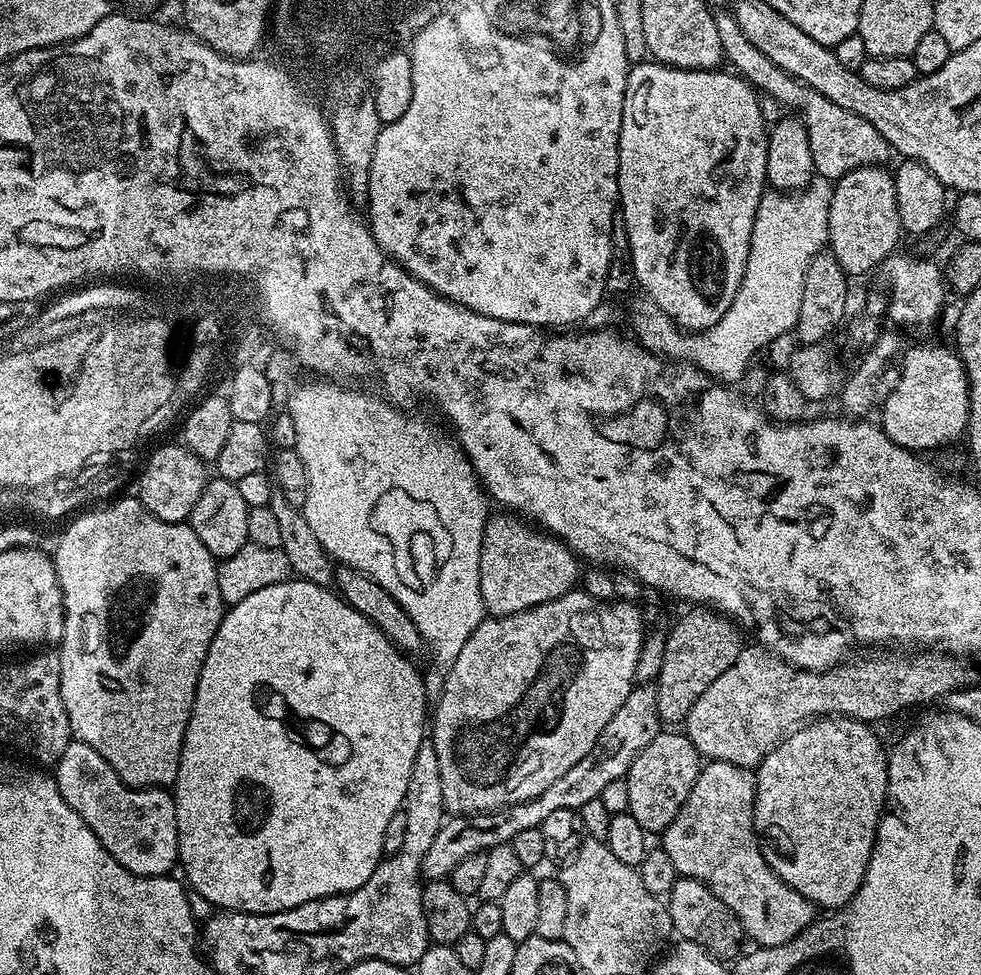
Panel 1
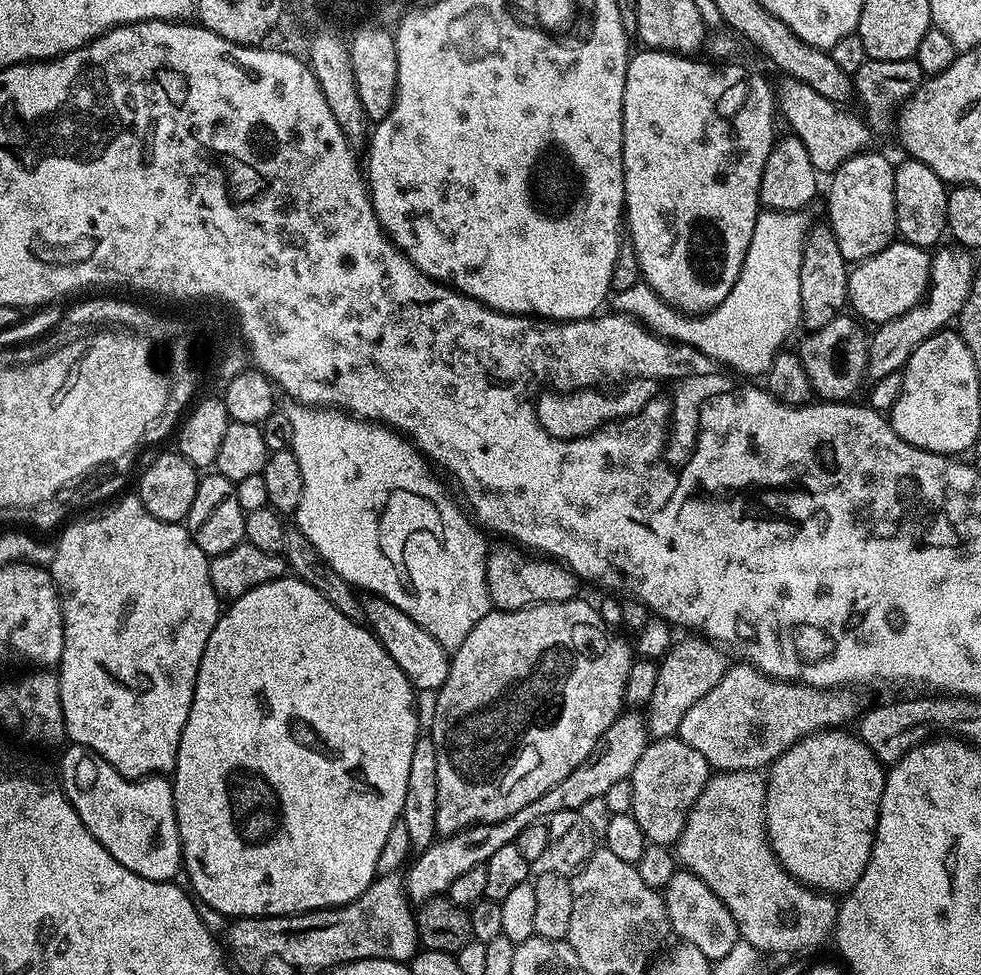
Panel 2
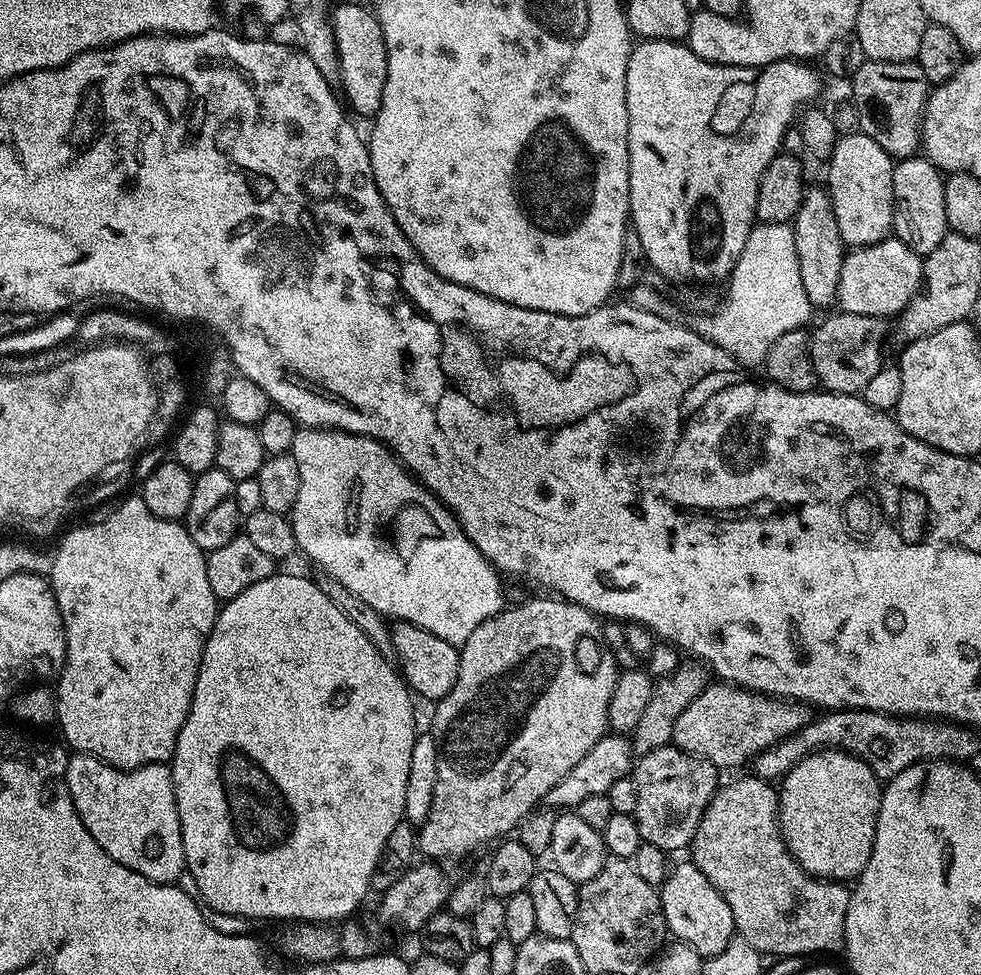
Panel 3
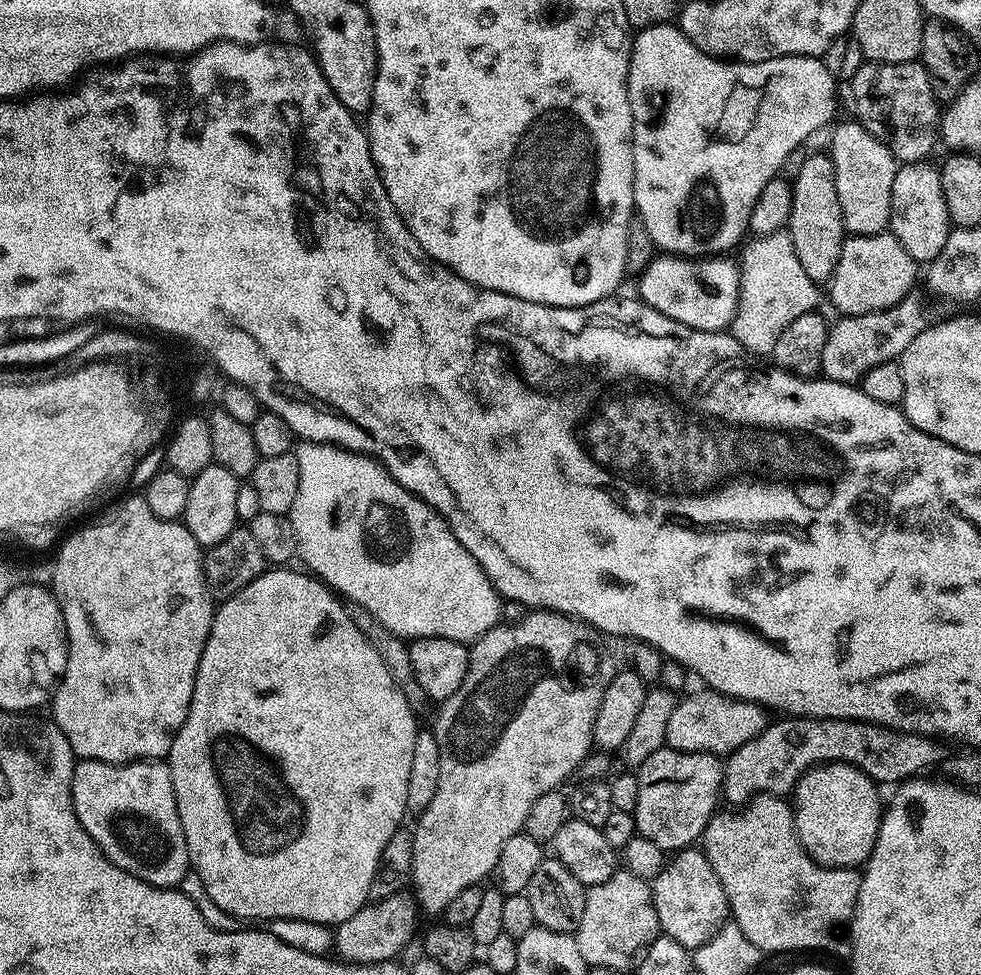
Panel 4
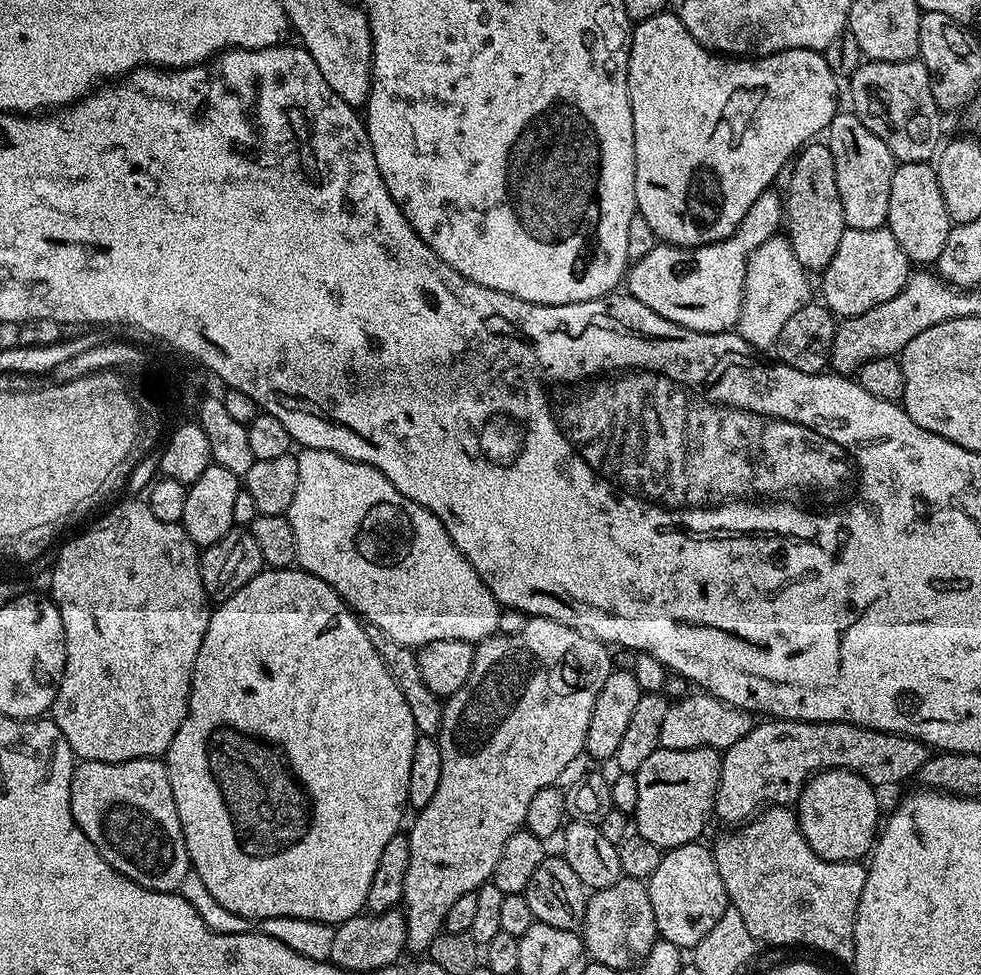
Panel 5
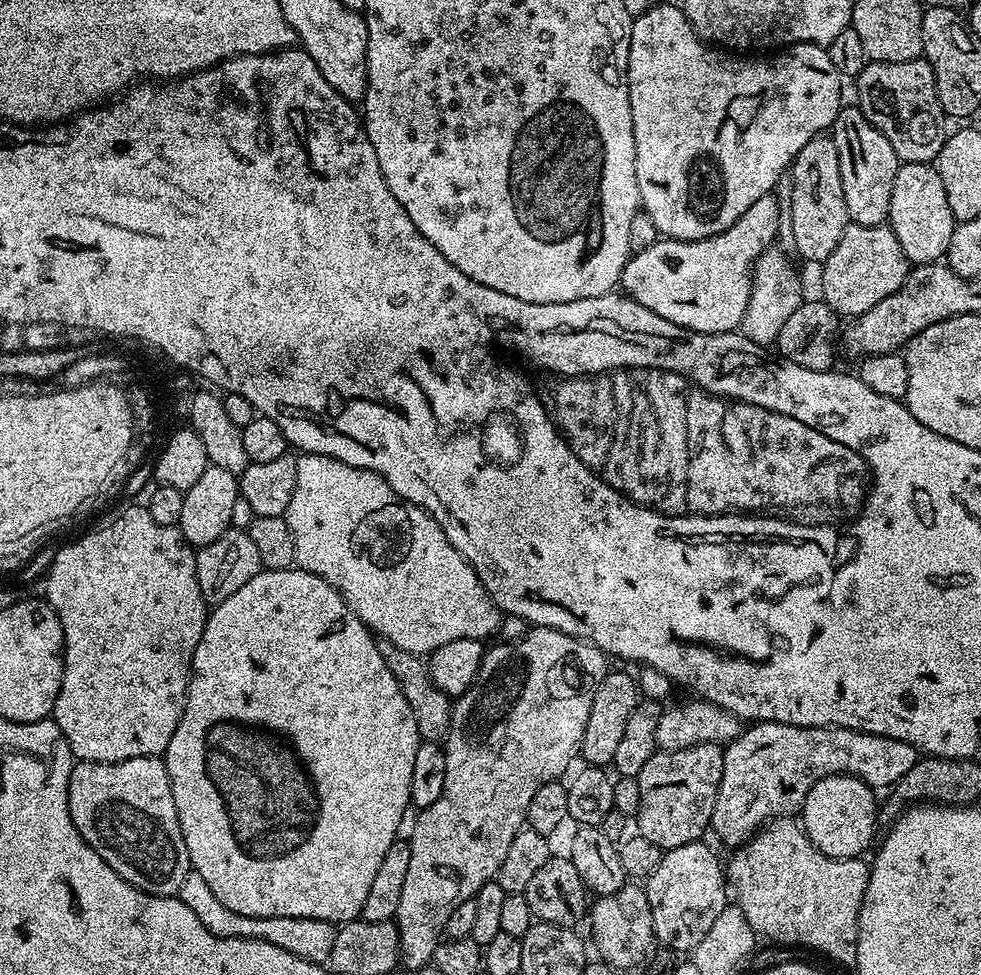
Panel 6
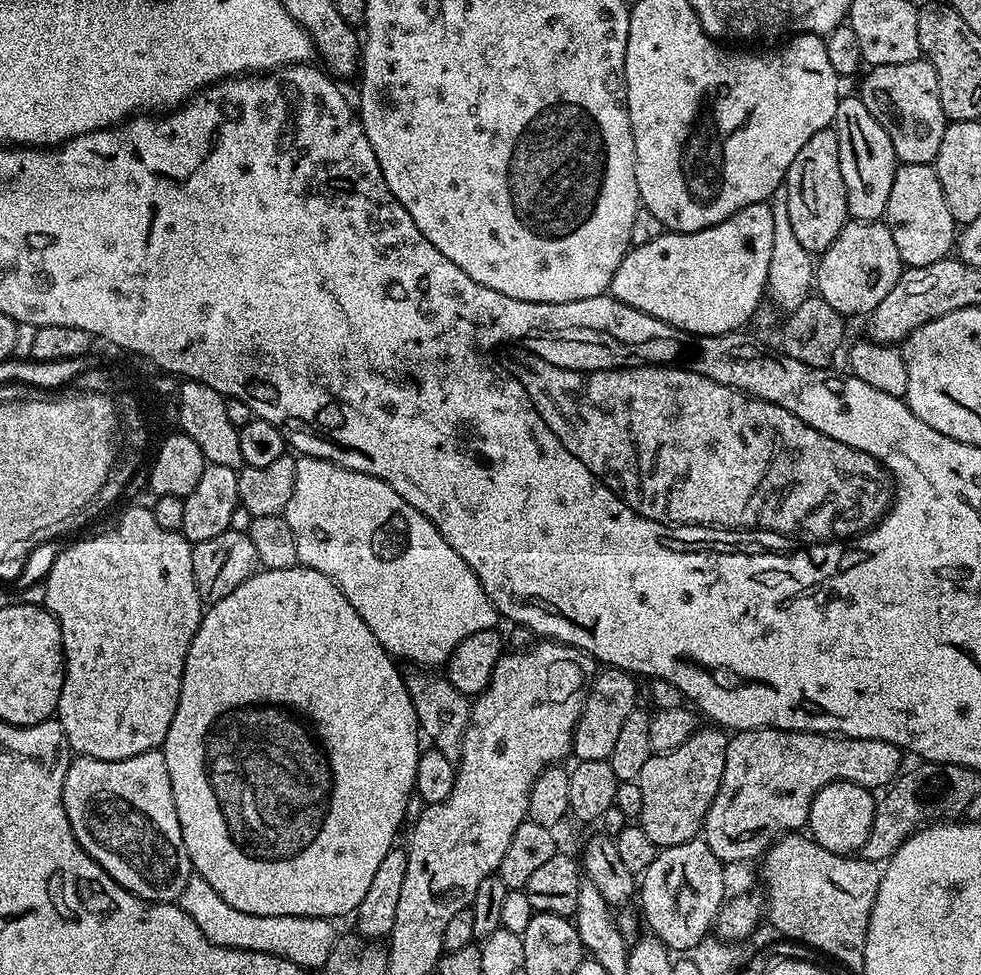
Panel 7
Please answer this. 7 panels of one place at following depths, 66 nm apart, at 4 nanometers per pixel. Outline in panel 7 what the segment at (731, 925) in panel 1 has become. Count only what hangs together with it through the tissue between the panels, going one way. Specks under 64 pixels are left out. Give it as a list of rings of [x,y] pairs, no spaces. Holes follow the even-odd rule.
[[[703,838],[659,849],[654,862],[650,862],[650,866],[638,880],[638,901],[640,900],[641,908],[639,911],[642,913],[643,923],[644,920],[648,923],[647,931],[657,936],[673,953],[691,953],[692,949],[713,931],[716,916],[725,902],[724,872],[726,872],[725,865],[721,864],[714,850],[710,850],[710,846]]]

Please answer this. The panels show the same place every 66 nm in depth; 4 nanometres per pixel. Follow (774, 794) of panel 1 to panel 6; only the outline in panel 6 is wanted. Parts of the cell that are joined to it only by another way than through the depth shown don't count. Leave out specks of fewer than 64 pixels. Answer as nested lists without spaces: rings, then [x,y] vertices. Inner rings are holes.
[[[823,776],[815,780],[810,794],[806,794],[802,809],[802,827],[810,842],[822,854],[839,860],[855,860],[863,857],[868,847],[873,847],[876,836],[877,793],[853,776]]]

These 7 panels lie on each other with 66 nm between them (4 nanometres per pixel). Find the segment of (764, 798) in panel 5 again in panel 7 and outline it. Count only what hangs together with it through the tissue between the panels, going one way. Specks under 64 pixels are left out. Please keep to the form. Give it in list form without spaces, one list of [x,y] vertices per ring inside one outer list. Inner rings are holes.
[[[781,728],[737,731],[726,746],[726,770],[722,770],[718,794],[704,819],[702,838],[725,866],[740,864],[743,860],[755,861],[763,857],[781,836],[795,833],[807,825],[812,798],[819,788],[825,788],[835,780],[845,780],[869,790],[887,789],[901,775],[900,756],[901,749],[890,742],[870,738],[833,736],[823,732],[787,732]]]

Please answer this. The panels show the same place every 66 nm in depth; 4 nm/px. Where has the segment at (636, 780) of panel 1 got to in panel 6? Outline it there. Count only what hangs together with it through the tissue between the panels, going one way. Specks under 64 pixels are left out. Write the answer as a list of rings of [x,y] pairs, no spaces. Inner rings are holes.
[[[699,744],[673,752],[657,750],[638,777],[642,802],[634,823],[640,827],[639,835],[650,838],[662,850],[697,843],[712,823],[723,765],[724,748],[718,744]]]

